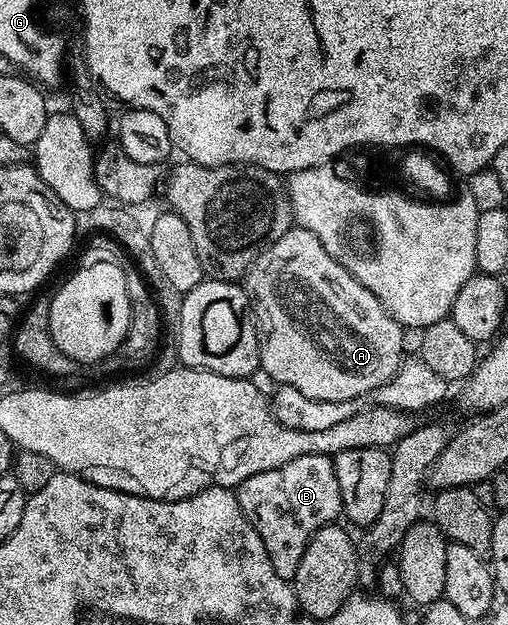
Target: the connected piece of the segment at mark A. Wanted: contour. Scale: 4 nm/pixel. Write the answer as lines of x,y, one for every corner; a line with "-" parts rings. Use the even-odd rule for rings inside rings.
291,227
287,233
280,235
280,239
276,239
276,243
268,246
254,260
252,267
246,272
244,288
246,296
250,299
250,308
254,314
254,326
258,332
258,364
264,371
268,371
268,375
272,375
272,379
278,385
296,387
296,391
300,391
300,395
308,395
308,399
347,401
357,397
365,398
372,390
379,389
384,383
391,381
398,368
402,366
404,326
387,311
380,303
380,299
376,299
376,295
372,295
372,291
368,291
368,287
361,285
341,263
332,259
332,255
328,255
328,251
324,251
320,239
316,239
316,235
312,235
312,231
301,227

